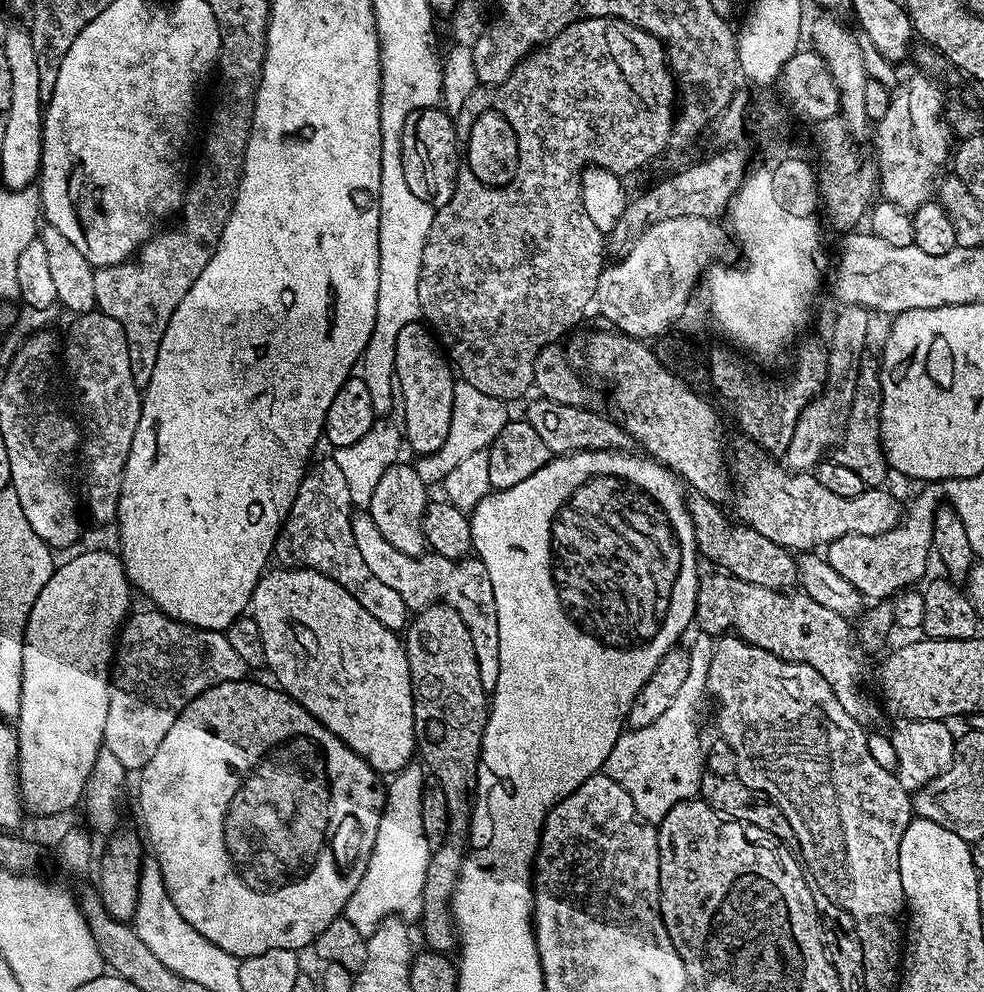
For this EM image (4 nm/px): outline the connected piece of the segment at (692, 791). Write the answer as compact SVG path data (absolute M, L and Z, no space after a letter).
M700 634L700 637L693 642L692 648L687 649L688 657L690 658L690 674L686 674L686 682L678 690L678 698L674 698L672 703L667 710L655 720L650 722L650 726L642 726L641 728L634 728L631 730L624 730L620 733L620 741L614 742L614 750L612 751L611 757L606 765L606 775L610 778L614 778L614 782L618 782L630 794L630 798L634 798L634 804L638 810L640 817L649 822L658 822L662 818L666 818L669 808L678 806L679 800L691 800L700 791L700 779L704 777L706 771L706 756L702 751L702 744L700 748L700 728L696 723L700 720L700 703L706 700L706 693L708 690L708 671L710 670L710 658L712 657L712 650L714 647L714 640L711 635Z

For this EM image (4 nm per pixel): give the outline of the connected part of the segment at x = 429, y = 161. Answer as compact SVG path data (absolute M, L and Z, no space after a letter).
M443 107L435 108L419 108L414 110L406 118L406 126L402 130L402 171L406 173L406 183L409 184L410 190L414 190L414 194L418 194L418 198L422 198L422 202L426 202L433 210L446 206L450 202L450 198L456 189L456 165L458 163L458 145L456 143L456 125L453 117L445 112Z

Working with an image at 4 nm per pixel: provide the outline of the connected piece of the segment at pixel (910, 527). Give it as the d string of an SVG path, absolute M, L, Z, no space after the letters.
M920 504L917 508L910 509L908 516L906 512L902 523L891 528L889 532L883 532L877 536L843 536L833 540L831 544L827 545L826 559L834 566L834 570L838 570L838 574L842 574L842 578L846 578L869 601L875 602L895 597L901 590L915 585L912 583L928 568L928 552L930 556L933 551L932 517L933 513L930 508L928 512L927 506Z

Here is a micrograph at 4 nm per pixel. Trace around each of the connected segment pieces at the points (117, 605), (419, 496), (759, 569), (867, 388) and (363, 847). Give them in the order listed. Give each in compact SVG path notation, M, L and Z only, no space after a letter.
M115 551L112 552L80 552L73 560L53 571L50 582L42 586L42 594L38 594L38 602L30 610L30 618L26 622L24 631L24 645L22 646L22 694L21 710L18 723L15 725L19 750L19 794L23 807L30 813L37 812L40 816L56 816L67 808L78 805L85 799L85 788L94 768L98 750L104 746L104 731L106 730L106 710L110 706L110 673L114 667L114 645L118 640L118 633L129 615L128 603L134 597L133 589L128 583L128 575L124 572L124 562Z
M404 463L391 464L386 474L382 474L366 511L374 518L374 526L382 530L384 543L394 546L394 550L402 550L402 554L407 556L421 557L426 552L422 518L430 503L430 488L424 484L411 463Z
M696 494L688 500L688 512L692 516L692 524L696 527L696 544L701 557L704 556L708 560L713 560L716 564L721 564L725 573L731 574L745 580L751 584L761 584L767 588L777 590L792 590L798 584L798 560L789 549L783 548L778 542L770 542L770 538L758 534L758 530L749 528L743 522L735 522L731 524L728 516L711 500L711 495Z
M865 354L858 371L857 389L848 425L835 449L834 458L842 466L850 466L866 486L880 486L890 476L890 465L884 456L884 445L880 440L880 419L882 418L882 378L880 377L880 356Z
M252 678L222 682L194 698L178 714L174 726L170 726L162 746L158 746L154 758L139 773L140 779L140 816L144 819L144 828L148 831L147 843L152 843L151 855L161 867L166 890L178 908L185 922L204 936L214 946L237 958L266 954L266 950L290 948L301 950L313 943L330 922L334 922L343 913L346 902L362 874L366 874L366 862L370 862L370 850L374 850L374 838L378 838L378 822L384 809L385 789L380 788L381 777L371 768L349 744L344 743L314 719L305 708L293 700L279 687L267 688L264 684L255 684Z

